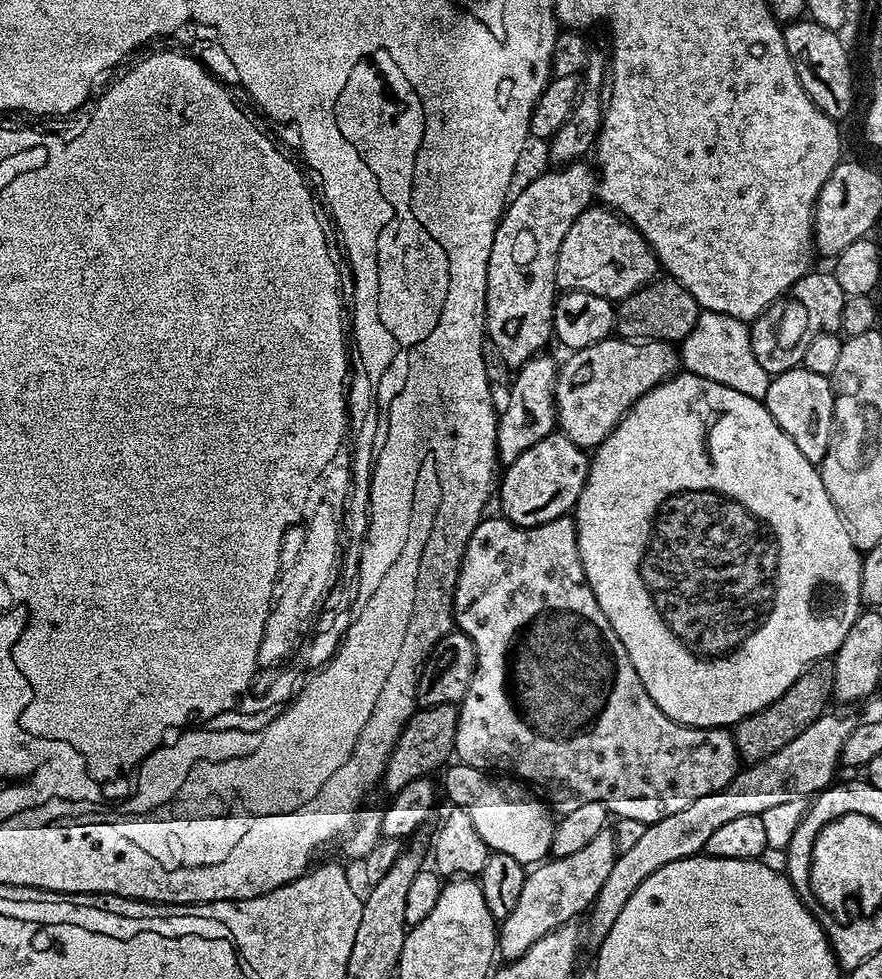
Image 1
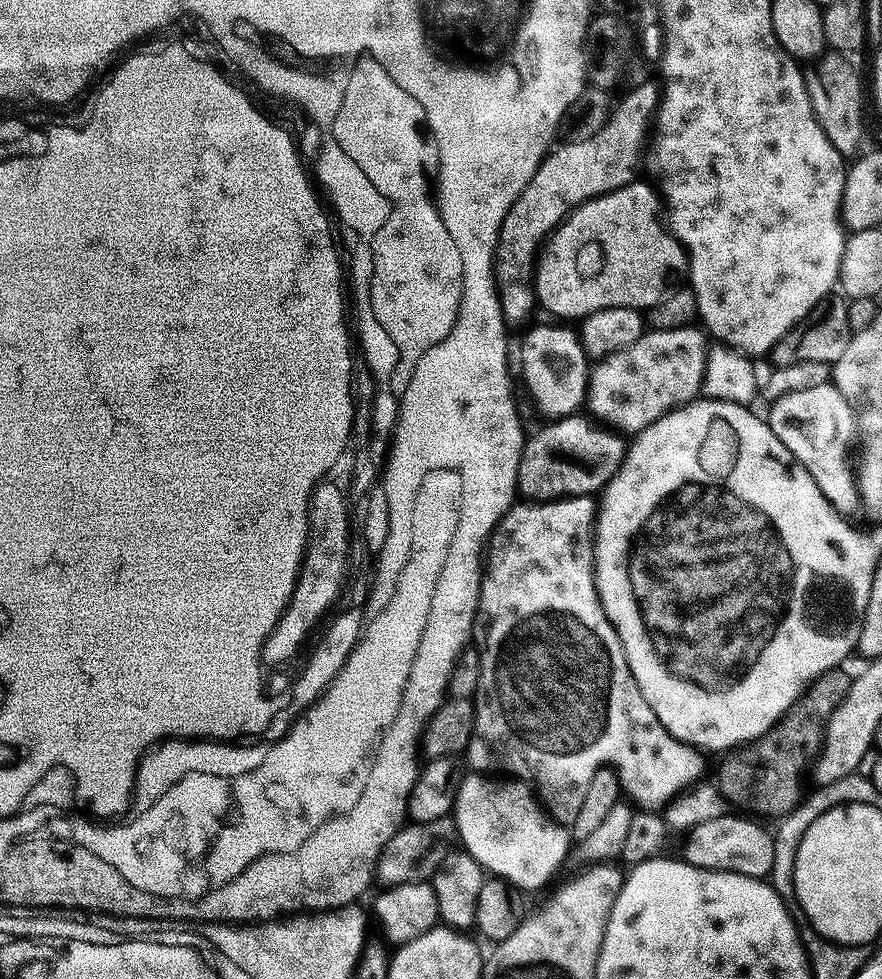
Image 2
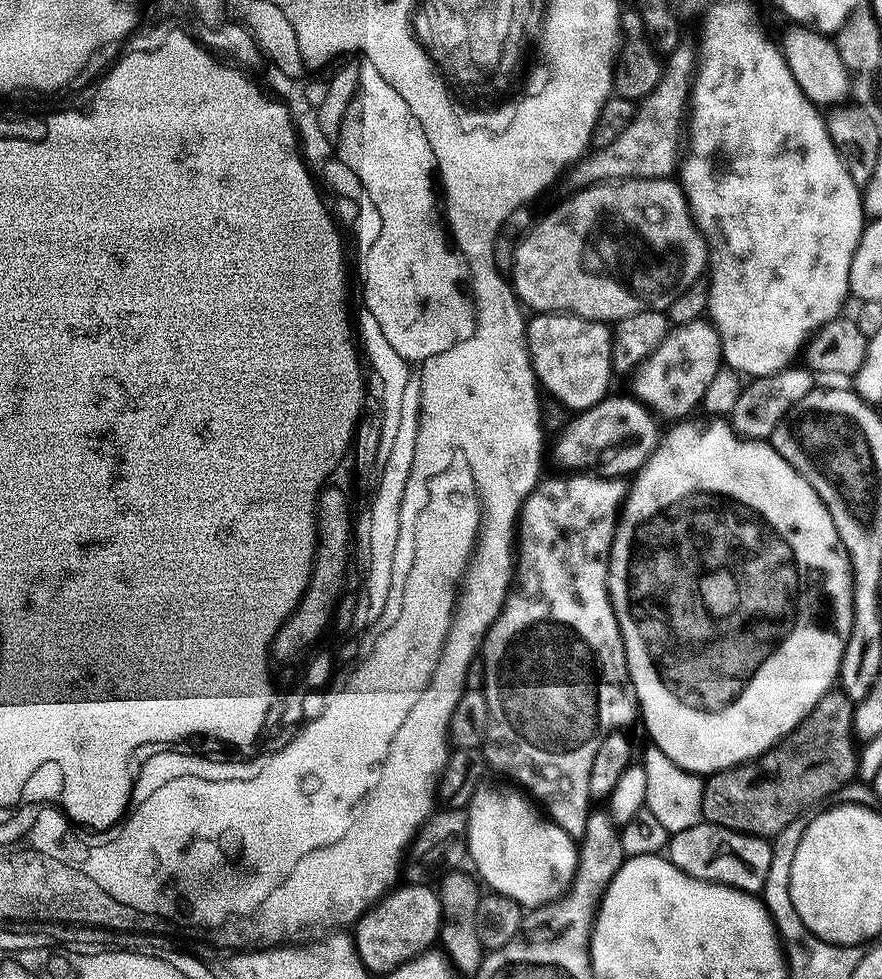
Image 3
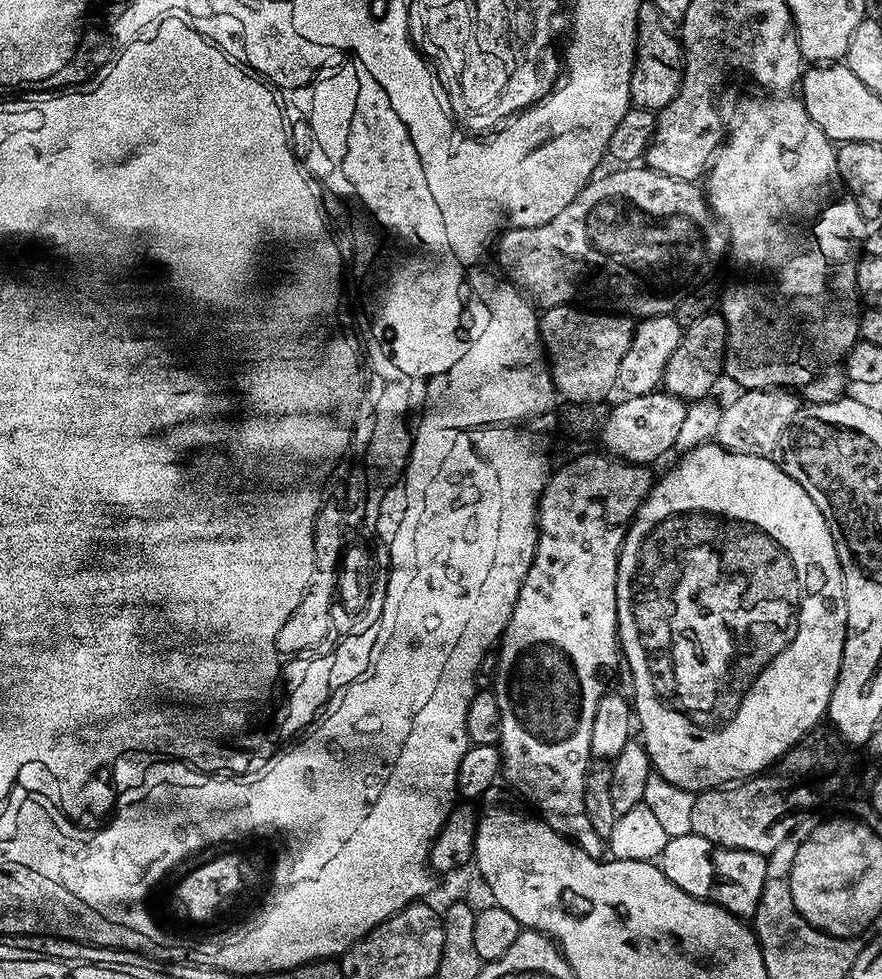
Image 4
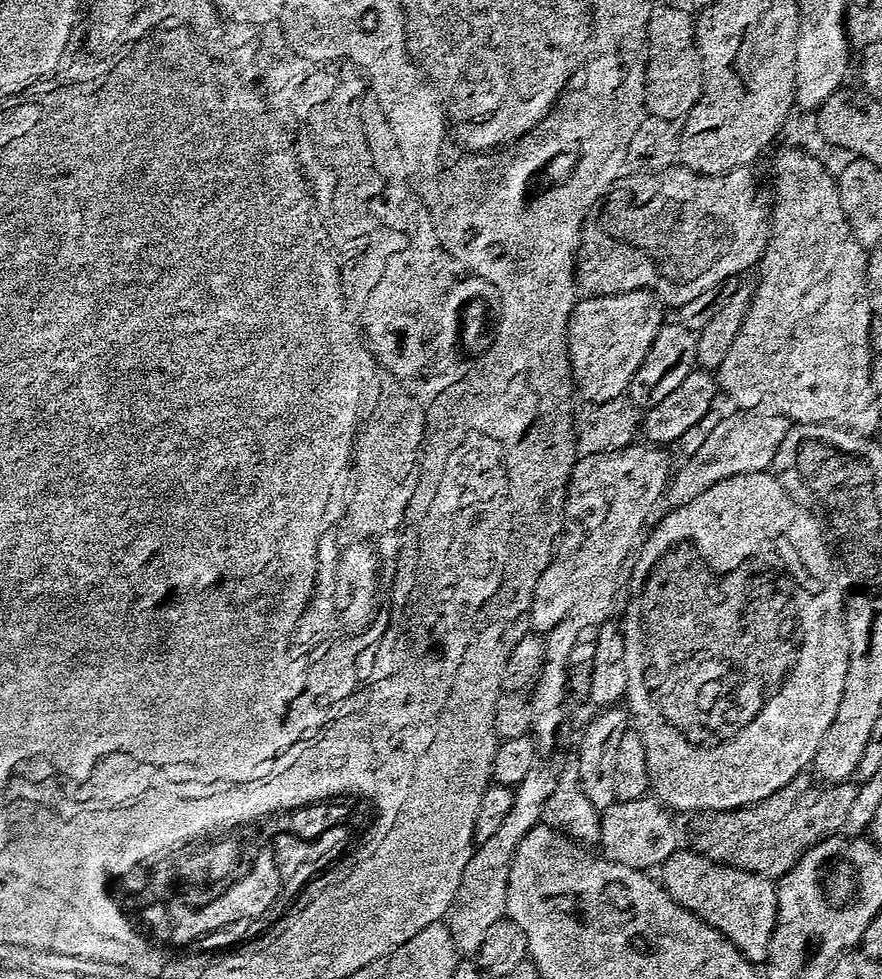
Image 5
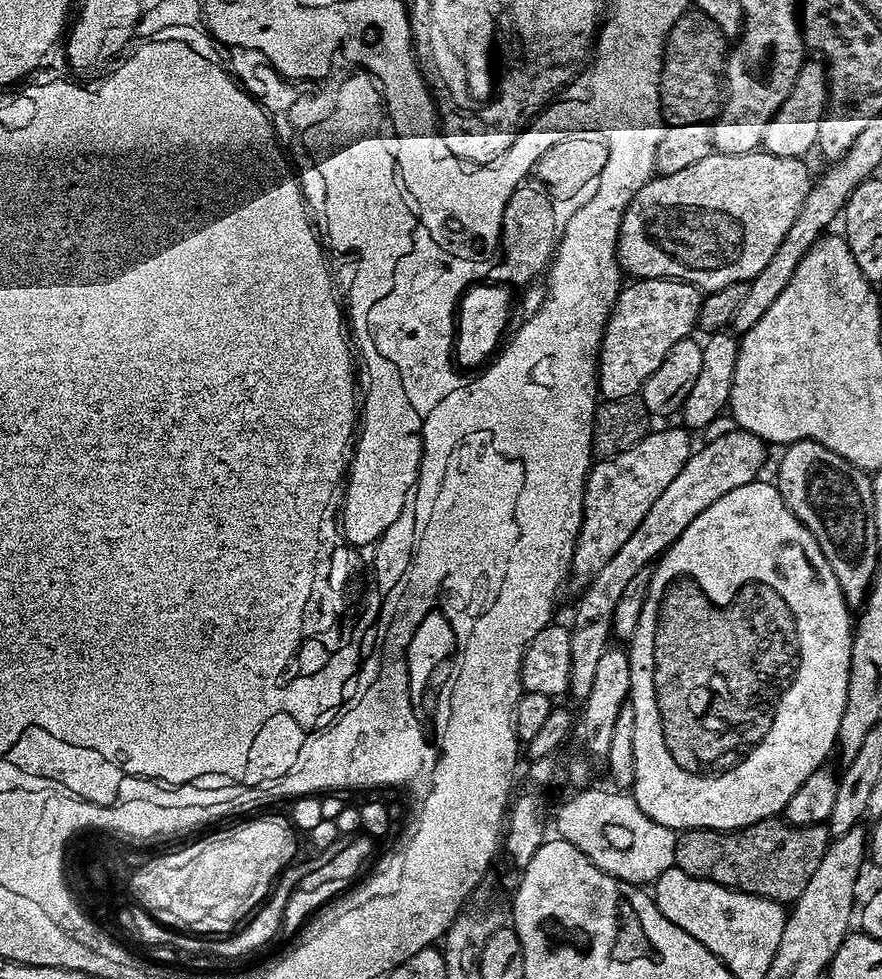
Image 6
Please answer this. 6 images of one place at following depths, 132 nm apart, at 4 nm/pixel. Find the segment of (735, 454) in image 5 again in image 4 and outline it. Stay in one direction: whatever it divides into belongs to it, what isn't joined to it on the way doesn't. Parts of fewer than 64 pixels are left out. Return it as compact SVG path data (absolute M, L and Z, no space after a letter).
M753 388L739 394L741 396L720 413L715 443L728 452L771 457L777 451L794 414L802 406L801 397L786 388Z

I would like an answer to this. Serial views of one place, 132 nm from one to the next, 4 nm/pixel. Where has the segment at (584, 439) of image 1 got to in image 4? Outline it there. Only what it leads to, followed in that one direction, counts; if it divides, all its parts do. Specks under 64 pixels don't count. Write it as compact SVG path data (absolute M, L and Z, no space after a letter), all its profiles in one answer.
M714 310L698 318L698 322L687 325L682 333L678 348L666 362L662 388L671 396L677 396L685 402L702 400L711 393L708 391L715 386L716 379L721 379L724 370L724 351L728 345L728 327L723 315Z

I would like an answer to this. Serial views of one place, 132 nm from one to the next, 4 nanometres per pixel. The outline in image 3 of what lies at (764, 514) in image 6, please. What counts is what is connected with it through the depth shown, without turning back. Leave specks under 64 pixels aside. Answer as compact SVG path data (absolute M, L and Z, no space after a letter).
M712 418L709 424L703 428L700 424L688 424L692 422L680 422L668 433L663 433L662 439L657 443L656 449L648 456L648 461L640 467L640 471L635 473L630 487L627 489L619 517L616 522L616 533L612 539L612 552L608 556L608 597L612 599L612 609L616 615L616 621L620 627L620 637L624 643L624 653L626 654L626 666L628 667L628 679L630 687L634 693L635 703L638 705L639 715L644 720L651 743L660 748L662 754L666 754L670 761L677 764L682 771L695 774L711 774L720 772L724 768L734 768L737 764L751 762L763 752L775 746L779 740L788 737L802 721L808 717L810 710L819 702L827 692L833 691L840 674L840 663L844 657L845 637L840 637L840 632L847 633L850 625L856 618L856 593L854 591L854 577L852 574L852 559L848 557L846 546L842 546L842 538L838 538L838 530L830 518L830 510L818 498L814 486L778 454L778 450L772 448L771 443L764 438L745 438L741 433L735 431L727 419Z

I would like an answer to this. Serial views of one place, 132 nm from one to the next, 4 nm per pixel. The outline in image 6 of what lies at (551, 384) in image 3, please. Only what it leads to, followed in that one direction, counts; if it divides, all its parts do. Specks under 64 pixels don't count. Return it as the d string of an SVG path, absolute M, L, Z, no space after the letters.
M650 278L649 280L631 281L632 285L621 287L618 298L608 315L608 321L599 333L599 359L596 361L596 383L598 392L604 400L626 400L635 397L641 391L643 384L655 370L663 363L663 359L670 354L671 347L676 342L691 337L696 328L696 319L702 293L692 284L681 280L663 280Z

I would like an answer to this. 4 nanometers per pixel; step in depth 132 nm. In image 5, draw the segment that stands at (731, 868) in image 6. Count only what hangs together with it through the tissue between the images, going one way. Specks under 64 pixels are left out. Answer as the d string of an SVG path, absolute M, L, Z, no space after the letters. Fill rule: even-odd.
M801 774L799 776L795 776L792 781L789 782L786 786L782 786L782 790L778 790L774 794L770 794L766 798L762 798L756 804L749 804L746 808L727 808L726 810L710 810L709 812L693 812L691 813L690 819L692 820L688 824L688 840L690 843L691 851L697 852L698 854L702 854L706 858L710 858L714 862L718 862L719 864L729 864L730 866L734 866L735 868L741 868L742 870L746 870L747 872L757 872L758 874L762 874L763 876L770 876L773 878L779 878L784 875L785 871L792 867L793 864L796 863L798 847L796 848L796 844L800 844L799 846L803 846L804 848L813 848L818 843L823 841L825 836L831 836L833 834L839 833L842 828L842 825L847 821L848 811L850 810L850 802L854 802L854 794L856 793L857 785L852 782L843 782L840 784L834 784L831 786L820 786L824 788L812 788L812 780L813 777L808 774ZM740 844L744 844L744 848L748 853L745 856L740 856Z

